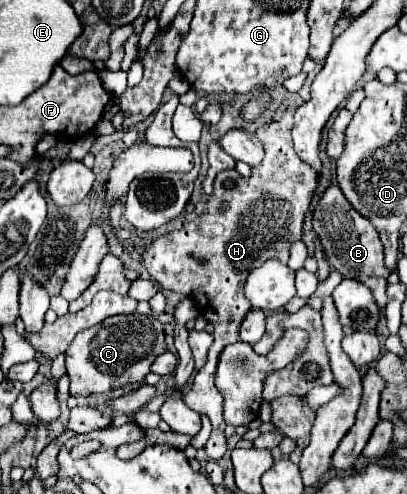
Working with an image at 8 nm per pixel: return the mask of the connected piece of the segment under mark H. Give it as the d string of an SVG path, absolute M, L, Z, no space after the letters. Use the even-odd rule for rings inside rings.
M290 105L284 109L284 115L280 119L270 121L270 125L262 125L256 129L256 137L260 139L262 147L264 147L264 159L258 167L252 169L250 177L242 177L238 171L220 171L220 175L216 175L214 179L214 193L208 197L204 213L198 215L194 221L190 221L188 225L184 225L178 231L170 231L168 235L160 237L158 241L146 245L144 249L144 265L148 269L148 273L158 281L160 287L170 289L182 297L192 297L196 299L198 311L206 317L208 323L214 325L214 343L208 351L208 361L206 365L196 373L194 381L192 381L192 389L190 393L184 395L184 401L188 407L196 409L198 413L206 413L212 421L212 435L206 443L206 453L210 459L220 461L226 453L226 435L224 435L224 415L222 415L222 395L218 393L218 389L214 387L214 371L216 371L216 363L218 363L218 355L220 351L238 341L238 327L244 319L244 315L250 311L250 303L244 297L244 283L246 277L250 275L252 269L264 265L268 259L278 259L280 263L288 261L290 255L290 247L294 241L298 241L302 237L302 225L306 219L306 213L310 209L314 191L318 189L318 175L314 173L314 169L310 165L306 165L302 159L298 159L294 145L292 145L292 137L290 137L290 129L294 125L294 111L296 107ZM226 179L234 179L238 183L238 187L234 191L226 191L222 187L222 183ZM222 203L228 203L228 211L220 211ZM210 309L216 313L218 319L210 319Z

